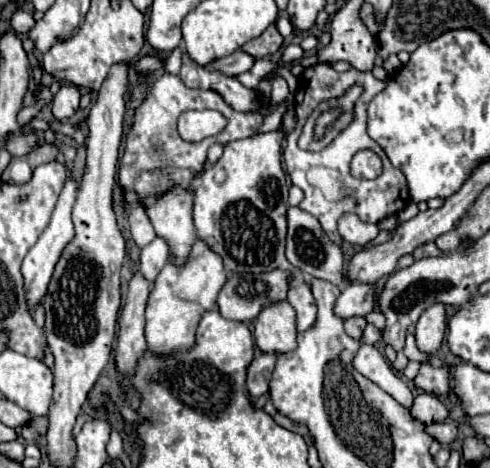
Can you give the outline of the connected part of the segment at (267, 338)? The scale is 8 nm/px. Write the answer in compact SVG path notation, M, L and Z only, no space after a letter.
M287 301L271 303L265 307L255 323L255 343L263 353L287 353L297 347L295 311Z

